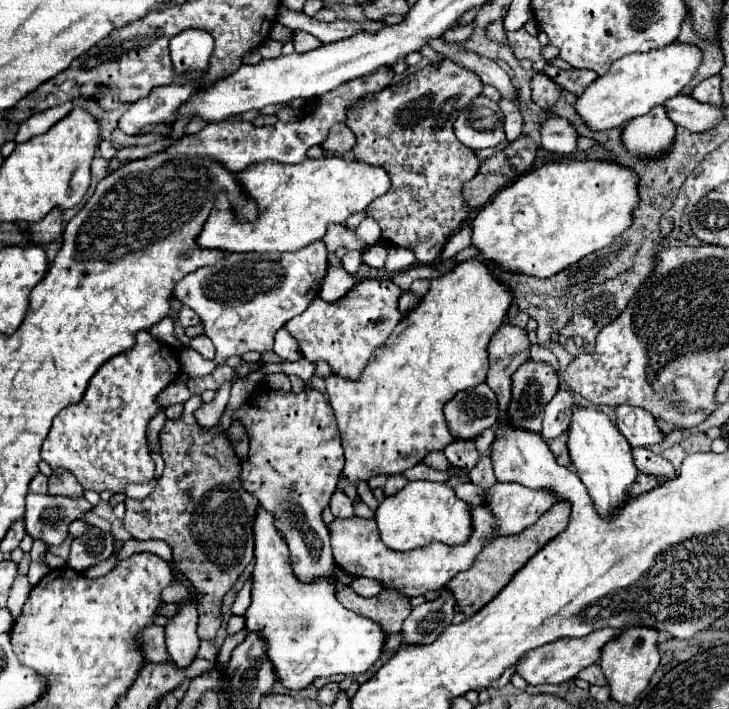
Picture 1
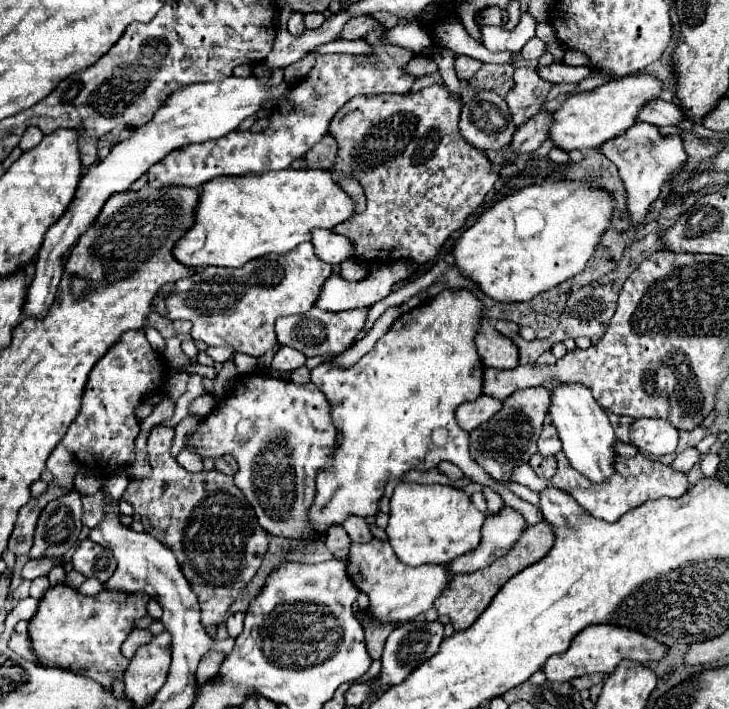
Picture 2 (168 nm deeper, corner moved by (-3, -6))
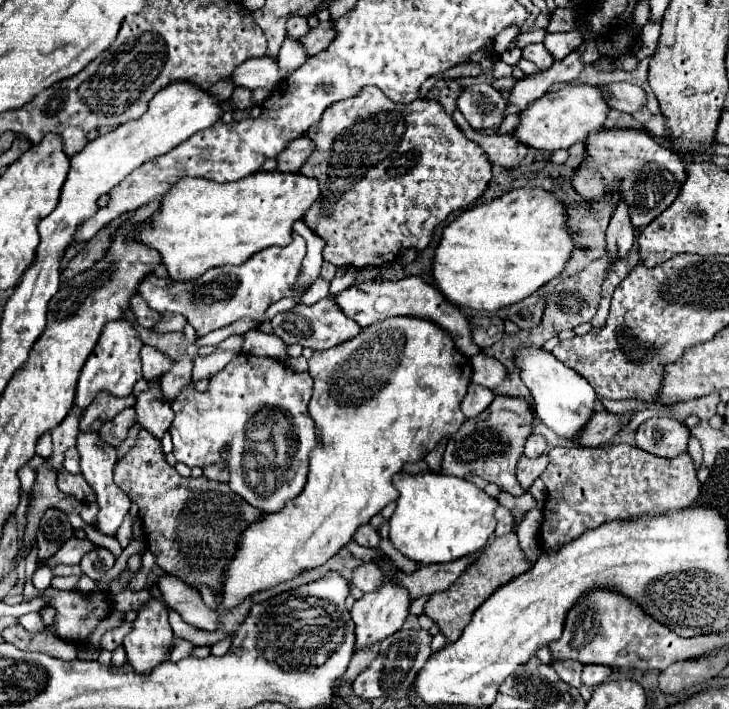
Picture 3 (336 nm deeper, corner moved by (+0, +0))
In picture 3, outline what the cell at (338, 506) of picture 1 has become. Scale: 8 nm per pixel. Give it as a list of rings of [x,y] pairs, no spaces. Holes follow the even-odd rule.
[[[364,524],[356,530],[354,534],[354,540],[362,546],[368,546],[368,548],[378,548],[378,542],[380,542],[380,536],[378,536],[378,530],[372,528],[370,524]]]

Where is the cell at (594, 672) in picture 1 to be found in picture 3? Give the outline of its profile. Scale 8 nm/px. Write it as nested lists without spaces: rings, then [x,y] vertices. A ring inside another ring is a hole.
[[[552,660],[552,666],[554,666],[554,670],[558,672],[558,676],[560,676],[566,684],[570,684],[570,686],[574,686],[574,688],[580,688],[580,686],[582,686],[582,680],[580,680],[582,668],[584,668],[582,664],[570,662],[570,660],[566,660],[566,662]]]

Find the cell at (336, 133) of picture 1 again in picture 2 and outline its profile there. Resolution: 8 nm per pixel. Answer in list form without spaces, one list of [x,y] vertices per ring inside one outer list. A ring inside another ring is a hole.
[[[323,136],[305,156],[309,170],[327,170],[333,166],[333,160],[337,156],[337,142],[333,136]]]

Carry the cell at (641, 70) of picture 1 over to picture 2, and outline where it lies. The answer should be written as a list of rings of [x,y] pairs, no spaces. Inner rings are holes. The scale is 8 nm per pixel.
[[[631,74],[617,80],[609,80],[589,92],[571,94],[557,110],[551,112],[553,122],[549,126],[549,140],[553,146],[569,152],[569,150],[591,150],[601,146],[603,142],[617,138],[627,128],[635,124],[639,110],[649,102],[655,100],[661,92],[661,82],[653,76],[645,74]]]

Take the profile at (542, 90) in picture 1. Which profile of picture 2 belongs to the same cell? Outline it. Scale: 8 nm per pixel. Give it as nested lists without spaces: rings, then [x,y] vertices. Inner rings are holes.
[[[539,112],[535,114],[531,120],[527,120],[525,124],[517,126],[515,136],[509,144],[509,148],[515,154],[527,154],[527,152],[535,152],[545,140],[547,140],[547,128],[551,124],[551,116],[549,112]]]

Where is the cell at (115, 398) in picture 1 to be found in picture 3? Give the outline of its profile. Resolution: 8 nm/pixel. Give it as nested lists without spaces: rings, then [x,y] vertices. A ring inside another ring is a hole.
[[[116,320],[104,326],[104,332],[92,350],[90,358],[86,360],[80,378],[78,378],[78,392],[74,406],[76,410],[84,412],[100,392],[108,392],[112,396],[128,396],[134,384],[142,378],[142,362],[140,362],[140,348],[144,342],[138,336],[138,330],[128,320]]]

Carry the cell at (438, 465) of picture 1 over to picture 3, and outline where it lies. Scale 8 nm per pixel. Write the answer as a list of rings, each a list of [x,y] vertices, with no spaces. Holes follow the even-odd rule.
[[[498,394],[482,414],[466,420],[460,426],[460,430],[448,440],[442,460],[442,474],[456,478],[466,478],[470,474],[476,474],[488,482],[494,482],[504,492],[510,492],[514,496],[524,494],[516,478],[516,464],[518,458],[524,454],[524,444],[532,434],[532,426],[534,426],[534,410],[528,400]]]

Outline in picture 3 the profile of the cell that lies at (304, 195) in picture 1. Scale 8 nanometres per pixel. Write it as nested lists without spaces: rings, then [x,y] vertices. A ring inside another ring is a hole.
[[[258,172],[258,174],[252,174],[252,176],[246,176],[242,180],[236,180],[236,182],[224,182],[224,184],[218,184],[214,180],[206,180],[206,178],[182,178],[182,182],[176,182],[174,190],[170,190],[170,194],[166,194],[166,198],[162,198],[162,204],[160,204],[160,212],[156,216],[152,216],[148,220],[148,224],[142,228],[142,242],[154,250],[158,250],[164,258],[164,266],[168,270],[168,276],[172,280],[190,280],[190,278],[198,278],[198,274],[204,274],[204,270],[208,268],[214,268],[214,266],[224,266],[224,264],[242,264],[246,262],[252,254],[268,248],[268,246],[286,246],[292,242],[292,226],[296,220],[302,220],[306,210],[320,198],[320,184],[318,180],[314,178],[308,178],[304,174],[288,174],[288,172]]]

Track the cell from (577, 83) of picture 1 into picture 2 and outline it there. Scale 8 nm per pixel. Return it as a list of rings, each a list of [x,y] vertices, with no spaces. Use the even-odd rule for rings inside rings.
[[[553,62],[545,68],[537,68],[537,72],[543,80],[549,80],[553,84],[561,84],[561,82],[579,84],[583,78],[587,78],[591,74],[591,70],[585,66],[569,66],[565,62]]]

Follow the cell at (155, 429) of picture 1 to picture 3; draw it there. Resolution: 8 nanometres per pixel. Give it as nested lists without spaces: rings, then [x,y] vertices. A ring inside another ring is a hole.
[[[184,356],[174,364],[174,368],[168,374],[164,374],[160,378],[160,388],[162,388],[164,400],[172,402],[180,394],[180,390],[190,384],[190,380],[192,380],[192,360],[188,356]]]

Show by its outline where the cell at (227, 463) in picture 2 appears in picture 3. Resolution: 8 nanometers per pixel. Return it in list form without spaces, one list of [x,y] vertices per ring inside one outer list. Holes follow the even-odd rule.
[[[218,462],[218,464],[210,464],[204,468],[204,476],[210,480],[220,480],[220,482],[228,482],[228,468],[226,462]]]

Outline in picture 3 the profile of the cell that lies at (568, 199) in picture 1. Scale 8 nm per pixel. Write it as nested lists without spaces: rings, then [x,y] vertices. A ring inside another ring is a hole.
[[[516,188],[492,202],[478,204],[460,214],[442,232],[440,246],[434,254],[434,282],[438,290],[456,306],[468,306],[476,310],[498,310],[528,298],[546,282],[560,276],[574,252],[574,240],[570,236],[568,212],[562,200],[554,192],[544,188]]]

